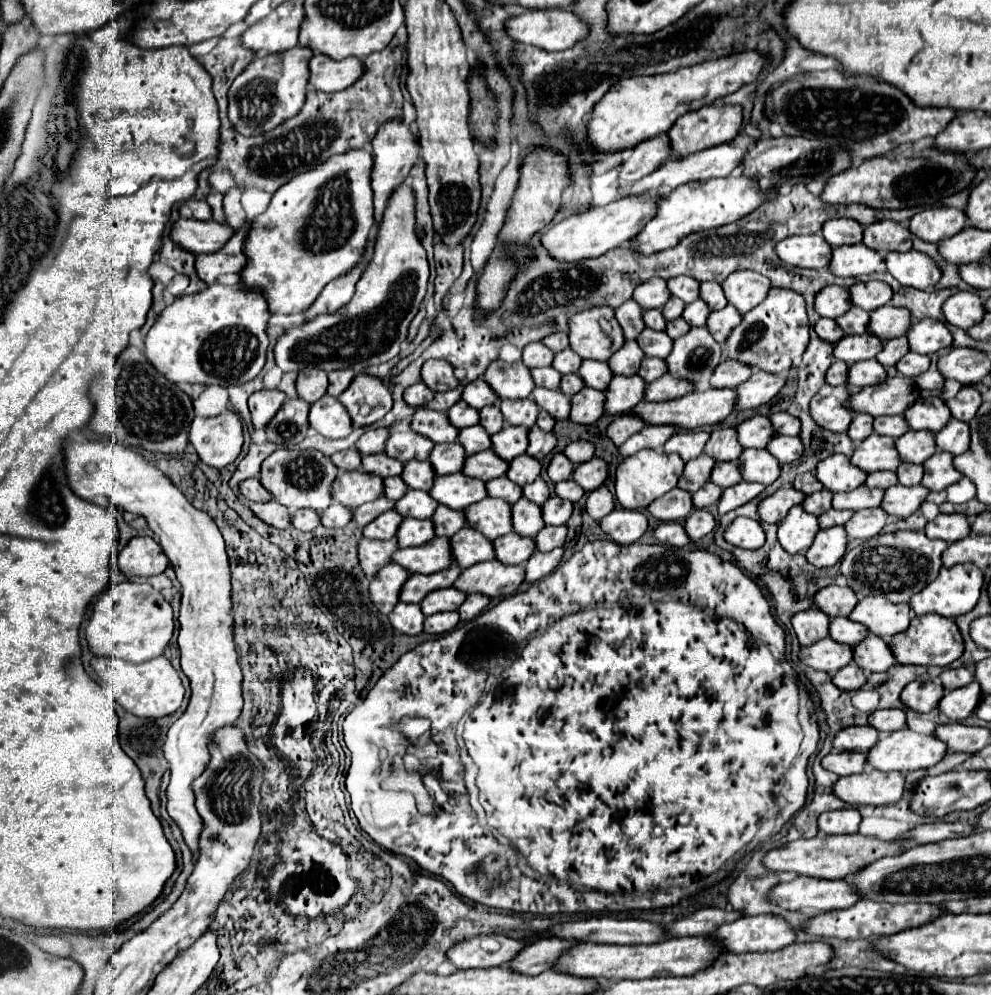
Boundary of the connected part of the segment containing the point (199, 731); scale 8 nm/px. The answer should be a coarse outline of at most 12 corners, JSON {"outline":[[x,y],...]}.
{"outline":[[66,441],[72,491],[144,515],[182,585],[192,697],[168,729],[168,815],[192,861],[192,781],[242,711],[216,523],[116,441]]}

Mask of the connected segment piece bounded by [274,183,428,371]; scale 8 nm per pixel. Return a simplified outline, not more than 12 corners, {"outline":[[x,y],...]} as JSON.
{"outline":[[414,191],[386,207],[354,299],[284,331],[282,371],[394,359],[426,295]]}

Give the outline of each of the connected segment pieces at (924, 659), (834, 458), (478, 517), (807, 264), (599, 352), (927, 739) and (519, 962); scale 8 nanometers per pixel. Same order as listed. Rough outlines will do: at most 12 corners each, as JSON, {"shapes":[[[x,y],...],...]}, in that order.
{"shapes":[[[914,617],[890,639],[900,665],[946,667],[962,655],[952,619]],[[830,455],[816,479],[832,493],[852,491],[866,481],[846,455]],[[486,497],[464,509],[490,541],[512,531],[510,505]],[[822,233],[786,237],[776,255],[794,267],[822,269],[832,249]],[[612,307],[570,319],[570,347],[606,361],[622,343]],[[884,735],[866,763],[878,771],[928,769],[946,755],[932,735]],[[562,939],[528,943],[508,963],[522,975],[552,969],[562,949]]]}

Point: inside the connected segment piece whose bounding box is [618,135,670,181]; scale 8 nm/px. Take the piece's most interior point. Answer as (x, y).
(646, 157)

